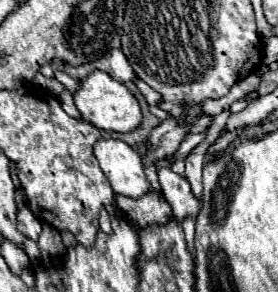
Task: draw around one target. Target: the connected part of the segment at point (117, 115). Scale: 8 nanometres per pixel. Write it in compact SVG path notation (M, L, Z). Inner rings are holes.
M92 72L88 74L86 80L80 82L78 92L74 92L74 102L80 110L80 114L90 120L96 128L100 130L114 130L114 132L132 132L142 124L142 110L138 100L134 98L134 94L128 90L126 84L114 80L110 74L106 72Z

